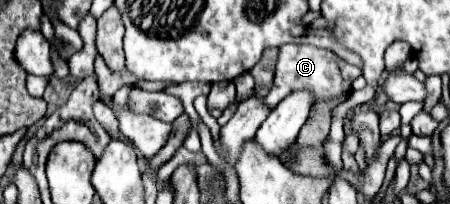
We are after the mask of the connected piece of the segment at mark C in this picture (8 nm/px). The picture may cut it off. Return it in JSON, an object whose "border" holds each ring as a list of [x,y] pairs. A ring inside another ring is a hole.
{"border":[[[282,44],[278,48],[278,62],[276,62],[276,78],[270,94],[264,98],[264,102],[274,108],[282,98],[286,98],[292,90],[298,88],[310,88],[314,92],[314,98],[332,98],[340,96],[344,92],[352,90],[352,80],[358,78],[362,72],[360,68],[350,66],[340,56],[336,56],[332,50],[308,46],[308,44]]]}

